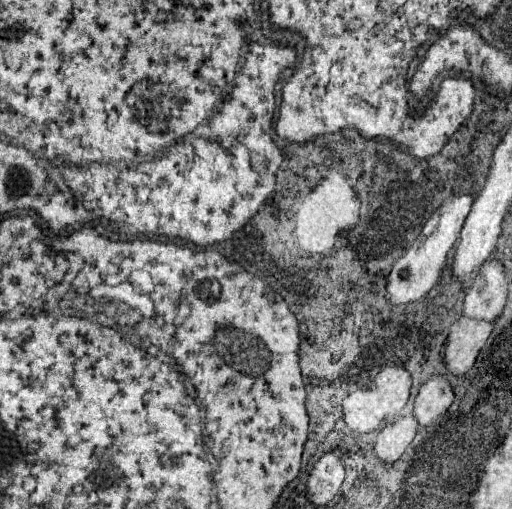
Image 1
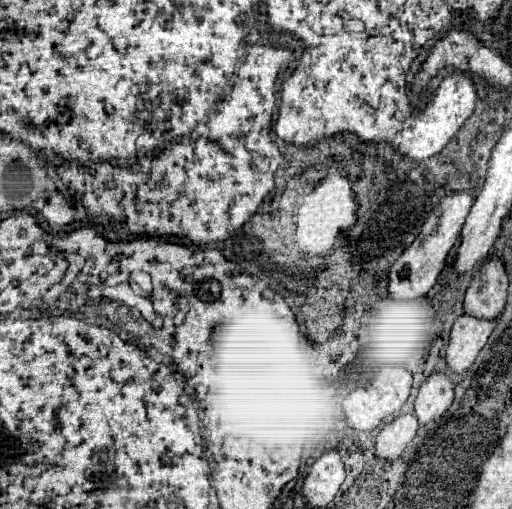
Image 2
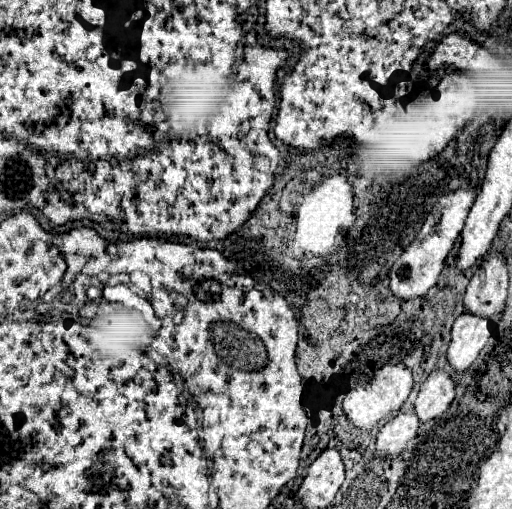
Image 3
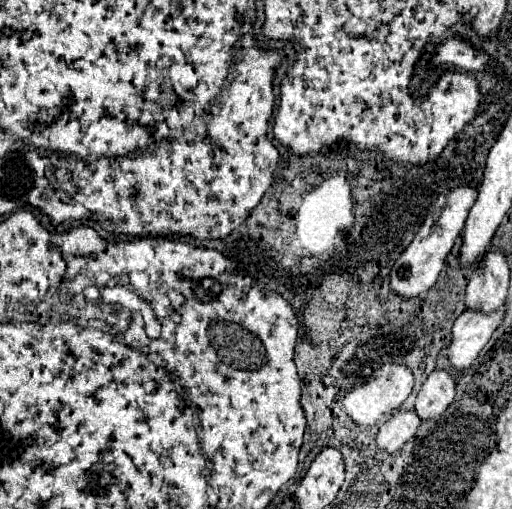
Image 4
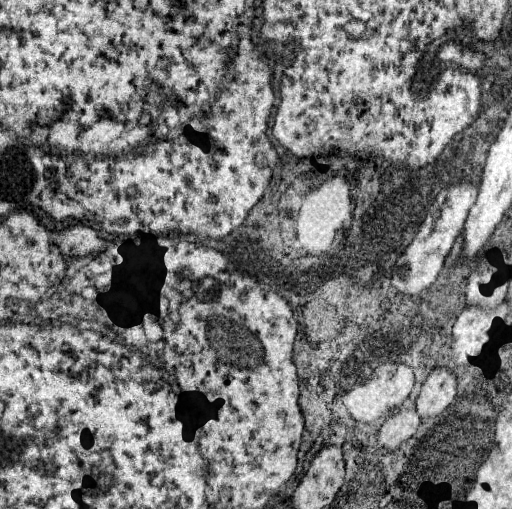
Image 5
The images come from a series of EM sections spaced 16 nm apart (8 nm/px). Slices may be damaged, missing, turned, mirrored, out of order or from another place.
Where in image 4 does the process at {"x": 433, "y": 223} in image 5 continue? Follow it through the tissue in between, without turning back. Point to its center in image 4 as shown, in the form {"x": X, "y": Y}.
{"x": 417, "y": 270}

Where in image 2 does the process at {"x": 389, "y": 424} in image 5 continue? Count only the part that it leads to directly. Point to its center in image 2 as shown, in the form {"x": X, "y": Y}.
{"x": 390, "y": 444}

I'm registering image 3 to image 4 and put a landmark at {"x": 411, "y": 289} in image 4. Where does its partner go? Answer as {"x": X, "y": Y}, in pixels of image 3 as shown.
{"x": 411, "y": 289}

